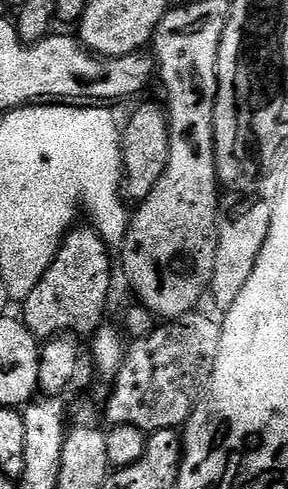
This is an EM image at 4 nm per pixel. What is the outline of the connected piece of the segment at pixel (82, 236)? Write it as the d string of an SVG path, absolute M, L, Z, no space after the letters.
M86 223L86 225L77 224L75 227L68 230L64 234L63 241L60 242L60 249L56 253L55 259L50 263L50 267L46 271L46 275L42 275L42 279L38 283L38 287L34 287L34 291L30 291L30 295L22 303L22 309L24 309L24 314L22 314L22 320L24 326L31 331L37 339L47 339L49 337L58 337L61 335L81 335L80 333L88 333L87 335L95 334L96 330L100 328L101 325L105 324L106 317L104 317L104 308L108 305L108 292L112 289L112 261L114 265L114 257L110 254L110 247L104 242L103 237L96 231L91 224Z

